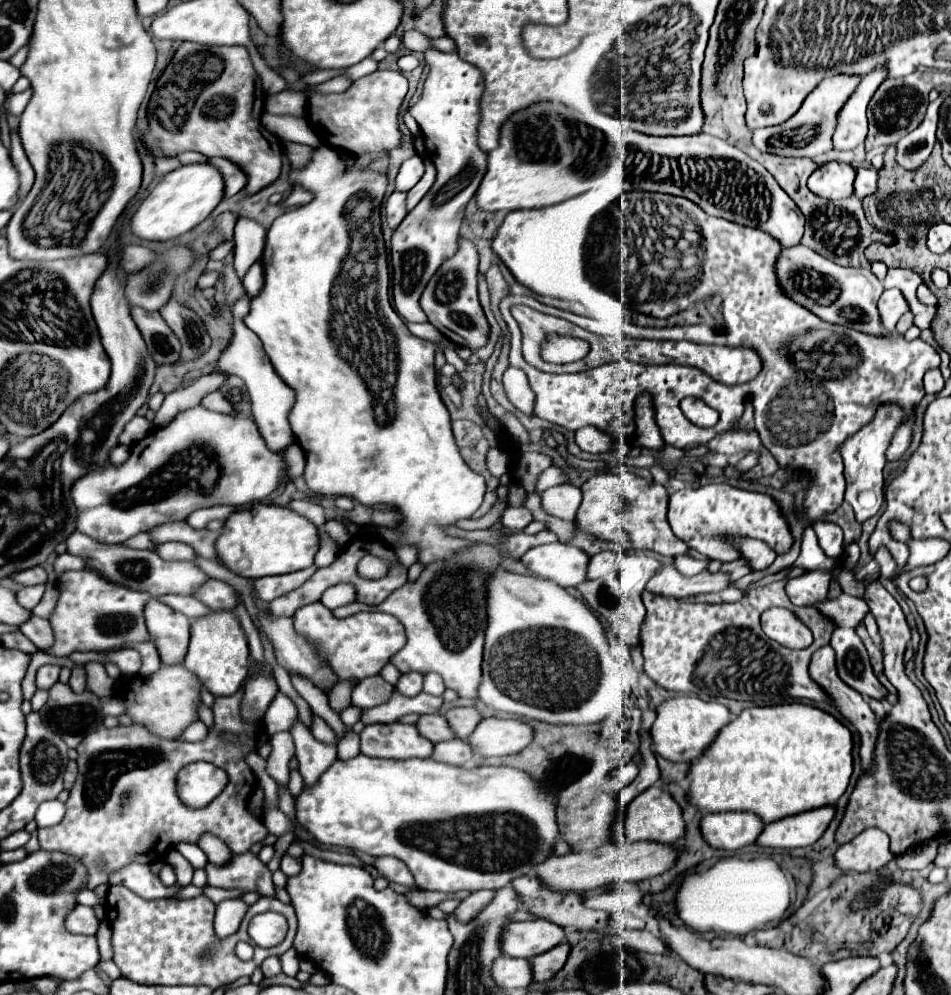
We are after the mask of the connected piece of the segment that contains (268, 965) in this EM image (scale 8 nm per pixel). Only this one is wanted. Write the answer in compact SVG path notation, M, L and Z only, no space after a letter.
M267 957L265 961L263 961L263 965L261 965L261 969L263 969L263 975L265 977L273 977L282 972L281 964L279 957Z

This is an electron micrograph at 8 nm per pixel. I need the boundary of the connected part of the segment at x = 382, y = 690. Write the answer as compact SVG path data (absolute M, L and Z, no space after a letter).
M379 675L375 677L367 677L363 681L359 681L351 693L351 705L361 707L361 709L371 709L375 705L387 703L387 699L391 699L395 687L387 681L383 681Z

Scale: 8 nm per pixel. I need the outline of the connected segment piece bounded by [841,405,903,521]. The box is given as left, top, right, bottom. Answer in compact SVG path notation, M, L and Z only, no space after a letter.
M881 405L875 419L863 427L863 431L857 431L851 439L847 439L841 445L841 457L845 463L845 501L853 507L855 517L859 521L865 521L873 517L881 505L883 505L883 467L885 467L885 451L893 437L893 431L903 421L903 411L895 405Z

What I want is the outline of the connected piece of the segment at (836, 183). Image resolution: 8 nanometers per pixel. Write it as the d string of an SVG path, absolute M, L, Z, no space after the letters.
M829 161L811 173L807 187L823 199L845 199L853 193L853 179L855 169L851 165Z

